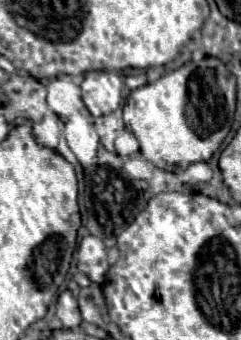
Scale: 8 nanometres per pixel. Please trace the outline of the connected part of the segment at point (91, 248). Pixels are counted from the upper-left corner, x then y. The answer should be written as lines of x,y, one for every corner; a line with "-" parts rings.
86,236
78,246
78,270
84,272
92,282
102,284
110,264
106,258
106,246
96,236

